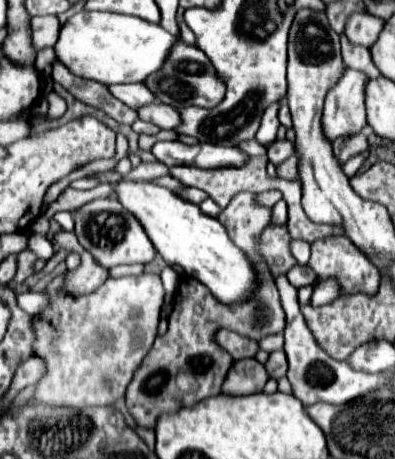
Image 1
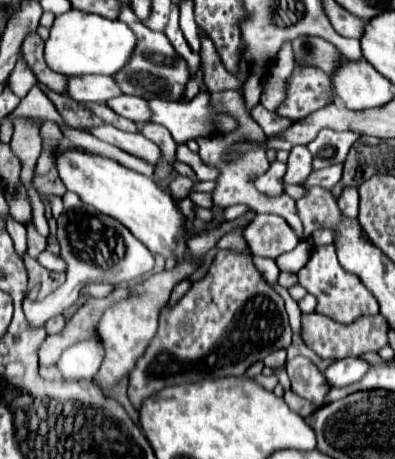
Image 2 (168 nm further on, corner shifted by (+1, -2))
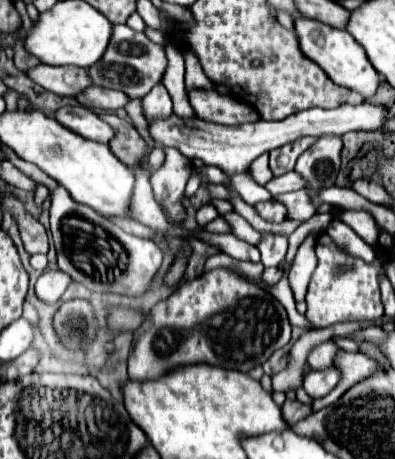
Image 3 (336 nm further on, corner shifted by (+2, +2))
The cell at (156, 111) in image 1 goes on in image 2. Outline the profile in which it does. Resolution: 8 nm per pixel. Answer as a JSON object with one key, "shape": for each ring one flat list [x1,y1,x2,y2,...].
{"shape":[[116,96,114,100,106,102,106,106,110,110,114,110,118,116,124,116,132,122,148,122,150,120,150,110,148,110,148,104,146,100,140,100,138,96]]}

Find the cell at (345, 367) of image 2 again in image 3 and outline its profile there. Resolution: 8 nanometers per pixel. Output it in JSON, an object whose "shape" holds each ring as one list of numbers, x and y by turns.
{"shape":[[329,366,325,370,315,370,315,372,309,372,303,380,303,388,305,392,309,392,311,398,321,398,325,396,327,392,331,392,341,380,341,372,339,368,335,366]]}

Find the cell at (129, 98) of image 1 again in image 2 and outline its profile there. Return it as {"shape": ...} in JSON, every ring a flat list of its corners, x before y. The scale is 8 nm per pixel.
{"shape":[[68,76,66,82,66,96,76,102,108,102,110,98,120,94,120,88,110,76]]}

